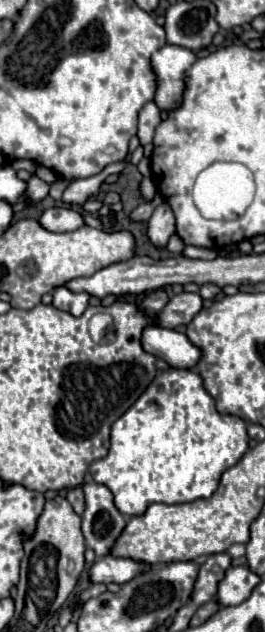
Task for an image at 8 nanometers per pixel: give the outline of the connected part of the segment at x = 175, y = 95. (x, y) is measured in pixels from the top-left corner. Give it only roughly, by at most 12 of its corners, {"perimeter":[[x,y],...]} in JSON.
{"perimeter":[[166,44],[152,56],[158,76],[154,102],[180,106],[194,52]]}

